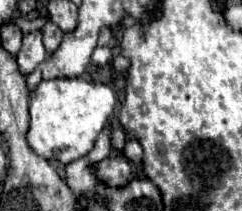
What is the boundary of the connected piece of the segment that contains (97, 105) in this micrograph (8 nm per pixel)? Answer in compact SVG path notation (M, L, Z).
M83 78L41 80L29 98L31 128L27 132L27 142L33 152L45 156L45 160L57 160L61 164L79 160L93 150L99 132L113 114L115 102L117 98L113 90L101 82L89 82Z

